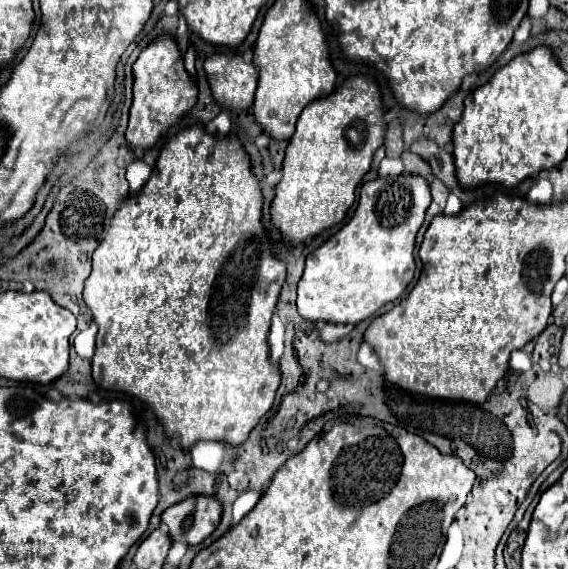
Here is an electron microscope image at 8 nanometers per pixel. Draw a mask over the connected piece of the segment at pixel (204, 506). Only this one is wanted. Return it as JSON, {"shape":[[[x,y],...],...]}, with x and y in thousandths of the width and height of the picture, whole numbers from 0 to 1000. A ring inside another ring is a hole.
{"shape":[[[338,872],[331,879],[313,882],[313,886],[299,889],[296,896],[289,896],[282,907],[282,917],[296,924],[296,942],[299,942],[303,956],[324,953],[331,960],[345,960],[377,935],[377,928],[387,917],[387,903],[391,903],[391,886],[377,872]]]}

